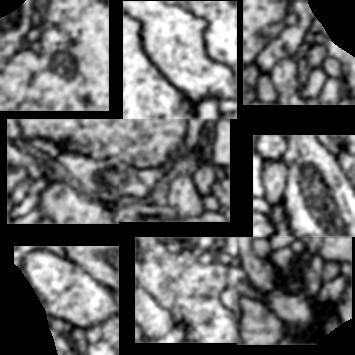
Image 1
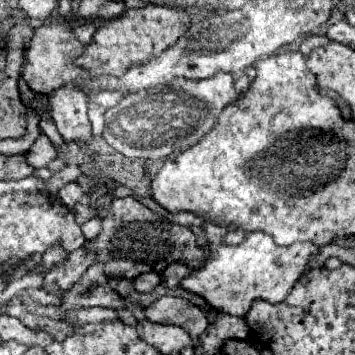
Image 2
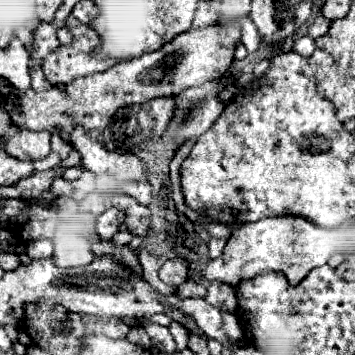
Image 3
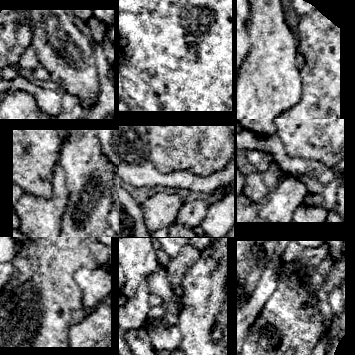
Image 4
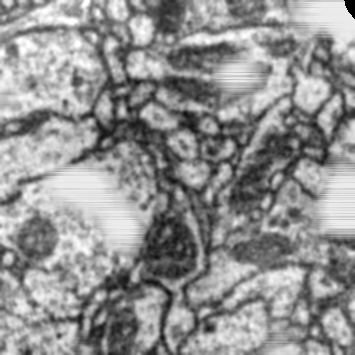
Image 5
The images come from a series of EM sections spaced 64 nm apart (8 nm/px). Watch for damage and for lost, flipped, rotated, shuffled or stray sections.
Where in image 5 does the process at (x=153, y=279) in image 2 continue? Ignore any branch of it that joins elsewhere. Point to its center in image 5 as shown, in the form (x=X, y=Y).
(x=143, y=92)

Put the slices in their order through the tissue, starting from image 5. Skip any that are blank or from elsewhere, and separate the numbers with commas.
5, 4, 1, 3, 2

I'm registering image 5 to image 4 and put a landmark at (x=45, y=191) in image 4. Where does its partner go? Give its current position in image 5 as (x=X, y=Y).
(x=261, y=296)

